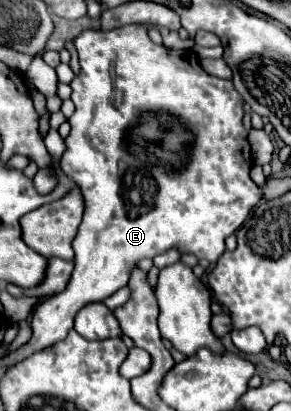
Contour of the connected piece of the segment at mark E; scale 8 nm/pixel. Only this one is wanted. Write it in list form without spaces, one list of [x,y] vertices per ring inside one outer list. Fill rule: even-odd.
[[[124,25],[124,27],[112,29],[112,31],[94,31],[94,29],[88,29],[88,31],[80,33],[80,35],[74,39],[74,45],[76,45],[78,57],[80,57],[80,73],[78,73],[78,77],[70,83],[70,87],[72,87],[72,101],[74,101],[74,105],[76,105],[76,111],[74,111],[74,115],[68,119],[70,125],[72,125],[72,129],[70,129],[70,135],[64,139],[66,151],[64,151],[64,155],[62,155],[62,159],[60,159],[60,167],[62,167],[62,171],[80,187],[80,191],[82,191],[82,195],[84,195],[84,201],[86,201],[86,209],[84,209],[84,219],[82,219],[80,231],[78,231],[78,235],[76,235],[76,239],[74,239],[74,243],[72,243],[72,247],[74,247],[74,251],[76,251],[76,257],[74,257],[74,265],[76,265],[76,267],[74,267],[72,279],[70,279],[68,287],[66,287],[62,293],[52,295],[52,297],[48,297],[48,299],[40,301],[40,303],[34,307],[32,319],[30,319],[32,329],[34,329],[34,335],[32,335],[32,339],[22,347],[22,355],[30,355],[30,353],[34,353],[34,351],[40,351],[40,349],[44,349],[44,347],[54,345],[56,341],[62,341],[62,339],[68,335],[68,331],[74,327],[74,317],[76,317],[76,313],[78,313],[82,307],[90,305],[90,303],[100,303],[100,301],[104,301],[106,297],[110,297],[112,293],[116,293],[120,287],[126,287],[128,277],[130,277],[130,269],[132,269],[140,259],[144,259],[144,257],[150,257],[150,259],[152,259],[154,255],[160,255],[160,253],[164,253],[164,251],[170,249],[170,247],[178,247],[182,253],[194,253],[198,259],[208,259],[210,263],[217,263],[218,257],[224,253],[224,239],[226,239],[228,235],[232,235],[232,233],[246,221],[250,209],[260,201],[260,187],[258,187],[258,185],[250,179],[250,175],[248,175],[250,169],[252,169],[252,151],[250,151],[250,143],[248,143],[248,133],[246,133],[244,127],[242,127],[242,117],[244,117],[242,97],[240,97],[238,91],[234,89],[232,81],[226,81],[226,79],[218,79],[218,77],[214,77],[214,75],[208,75],[208,73],[200,67],[200,61],[198,61],[198,57],[196,57],[192,51],[176,51],[176,49],[168,49],[168,47],[164,47],[164,45],[154,45],[154,43],[150,41],[150,37],[148,37],[144,25]],[[142,109],[170,109],[172,113],[178,113],[178,117],[172,115],[170,111],[144,111],[144,113],[142,113]],[[122,137],[124,137],[124,141],[126,141],[126,145],[128,145],[128,149],[130,149],[130,153],[136,155],[136,157],[130,157],[130,153],[126,153],[126,149],[122,149]],[[192,141],[194,141],[194,157],[190,157],[190,165],[186,165],[186,169],[182,169],[182,173],[166,173],[166,169],[162,169],[162,165],[142,165],[142,161],[138,161],[138,157],[140,157],[140,159],[148,159],[148,161],[152,161],[152,163],[164,163],[166,167],[170,167],[170,165],[180,167],[180,165],[186,163],[186,159],[188,159],[188,155],[190,155],[190,145],[192,145]],[[176,145],[182,145],[182,159],[174,159],[174,155],[176,155],[176,149],[174,149],[174,147],[176,147]]]

